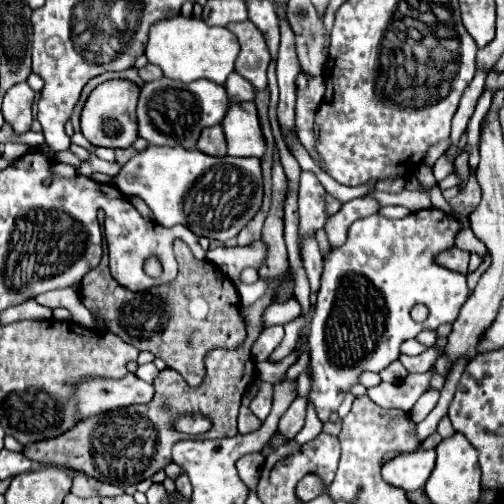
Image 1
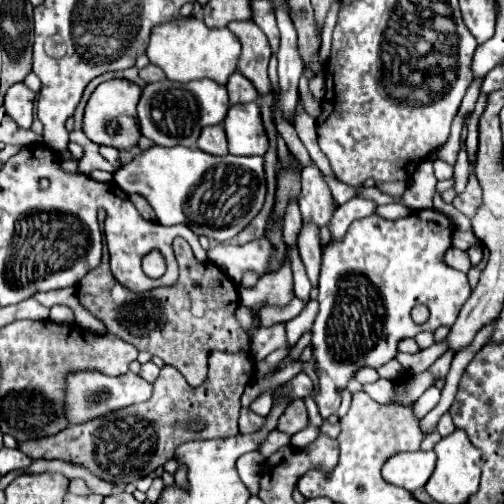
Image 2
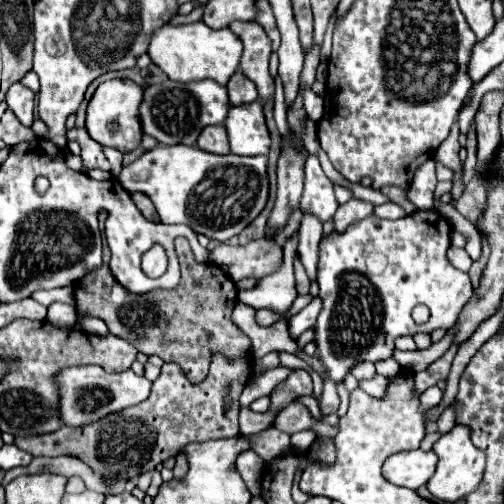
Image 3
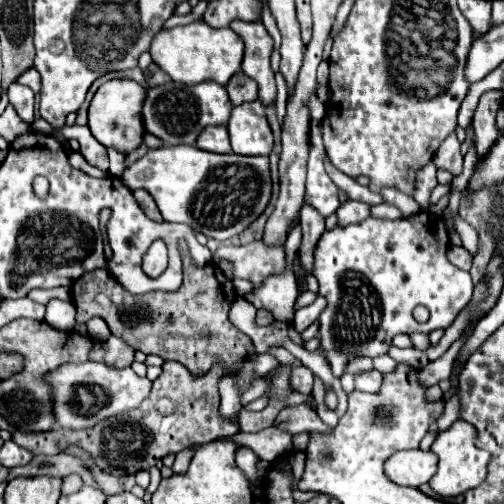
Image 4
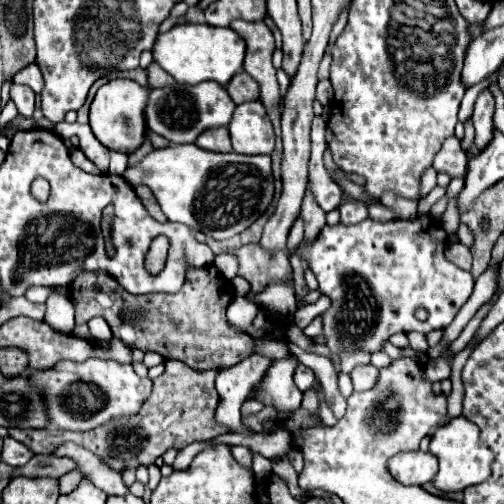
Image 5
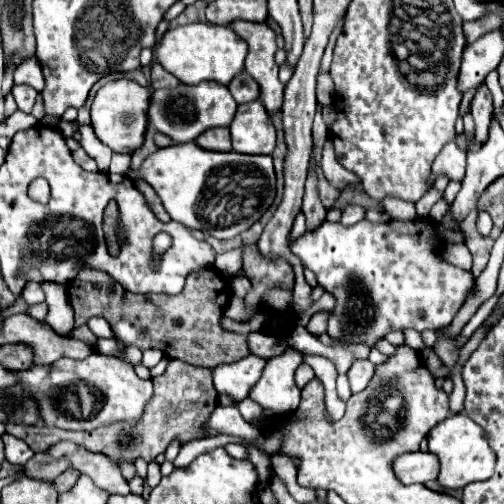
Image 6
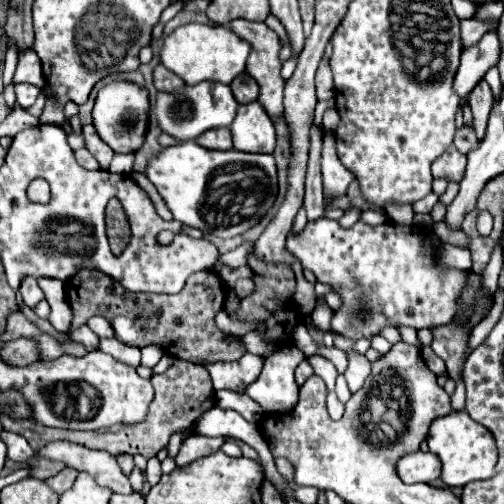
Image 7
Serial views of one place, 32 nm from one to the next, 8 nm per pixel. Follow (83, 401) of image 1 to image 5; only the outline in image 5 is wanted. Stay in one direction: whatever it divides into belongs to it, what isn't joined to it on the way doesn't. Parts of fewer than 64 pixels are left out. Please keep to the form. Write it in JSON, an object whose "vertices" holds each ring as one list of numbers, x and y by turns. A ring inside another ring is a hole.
{"vertices":[[88,358,86,362,64,360,56,364,56,368,36,372,32,384,44,388,48,418,52,426,62,430,92,430,110,418,132,416,152,392,152,380,136,376,130,364,98,358]]}

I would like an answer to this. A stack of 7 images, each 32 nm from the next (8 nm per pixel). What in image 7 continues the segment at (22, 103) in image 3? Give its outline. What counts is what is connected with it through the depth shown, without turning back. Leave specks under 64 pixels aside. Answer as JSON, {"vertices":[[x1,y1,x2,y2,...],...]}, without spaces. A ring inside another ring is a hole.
{"vertices":[[16,84,14,92,16,92,18,106,24,108,24,110,28,110,34,104,34,100,38,98,38,94,40,94,40,90,36,86,32,86,32,84]]}

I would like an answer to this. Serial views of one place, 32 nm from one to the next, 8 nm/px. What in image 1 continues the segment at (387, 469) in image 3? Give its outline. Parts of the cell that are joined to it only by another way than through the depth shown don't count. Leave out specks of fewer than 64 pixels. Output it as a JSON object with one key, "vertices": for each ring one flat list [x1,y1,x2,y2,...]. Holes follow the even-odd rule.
{"vertices":[[416,450,400,454,388,464,382,466,382,478,402,490,418,490,426,484,434,470,436,452,434,450]]}

